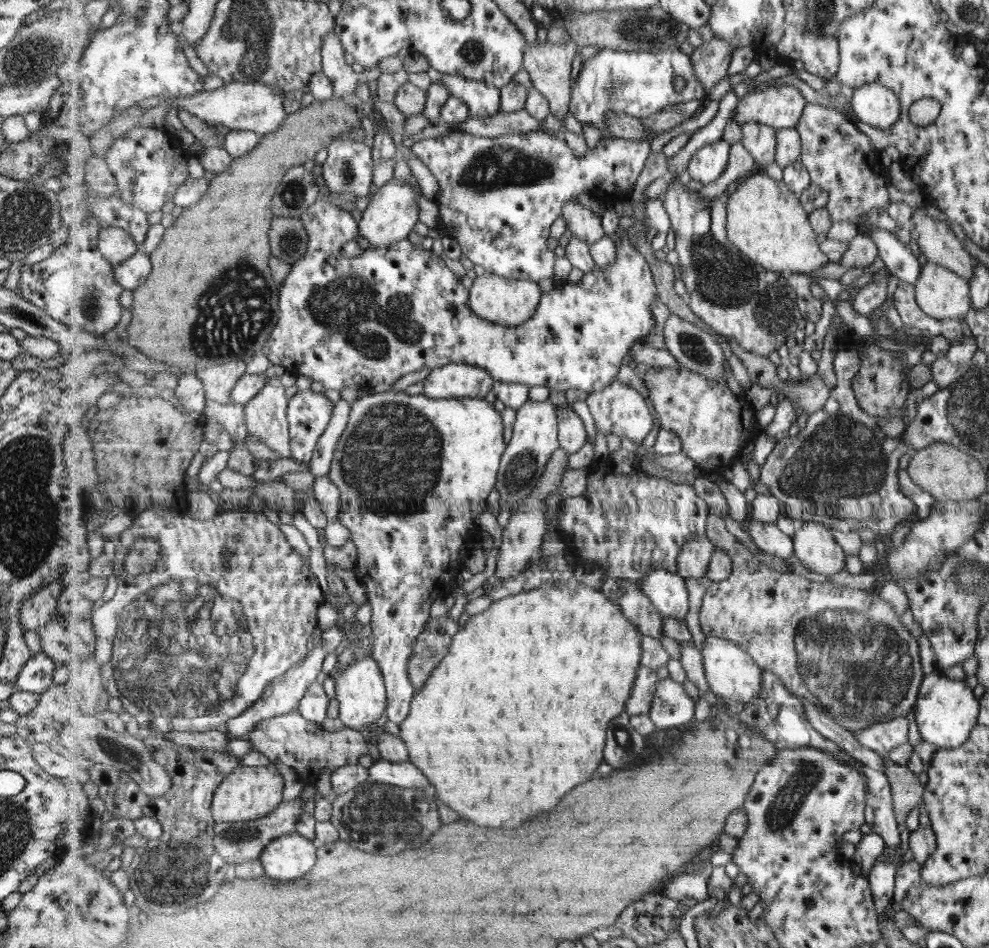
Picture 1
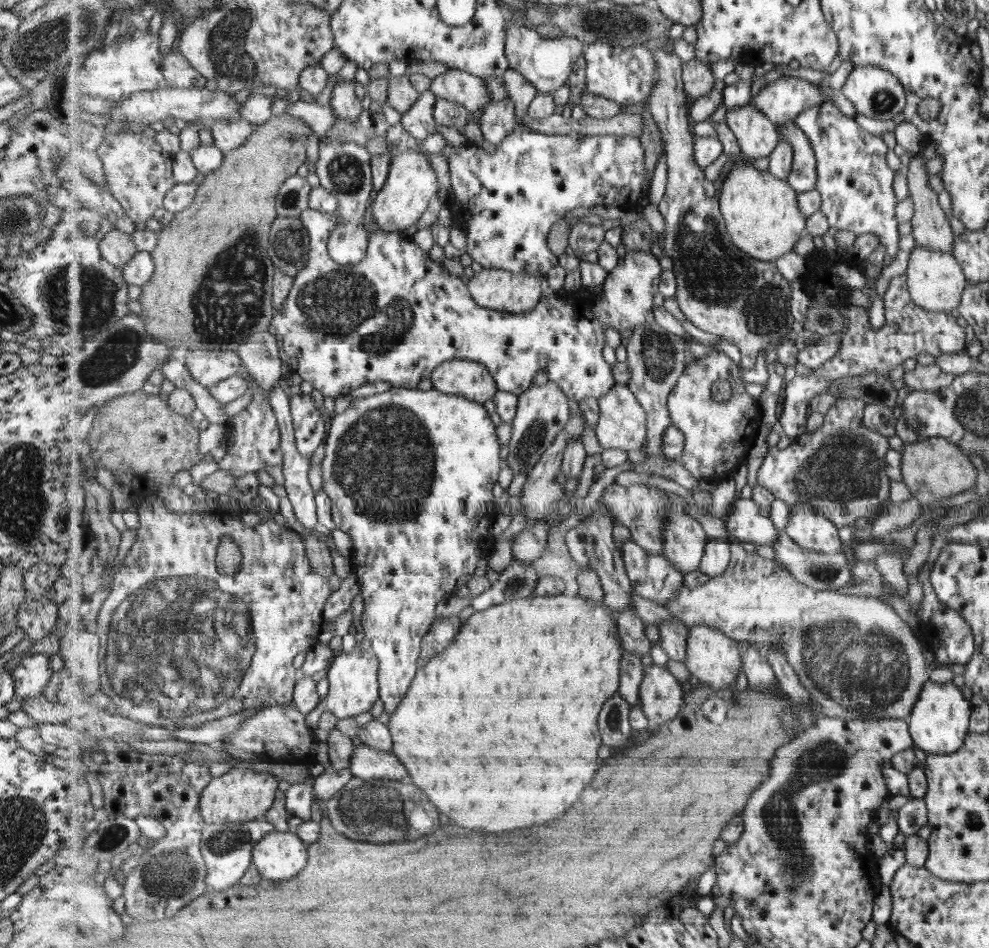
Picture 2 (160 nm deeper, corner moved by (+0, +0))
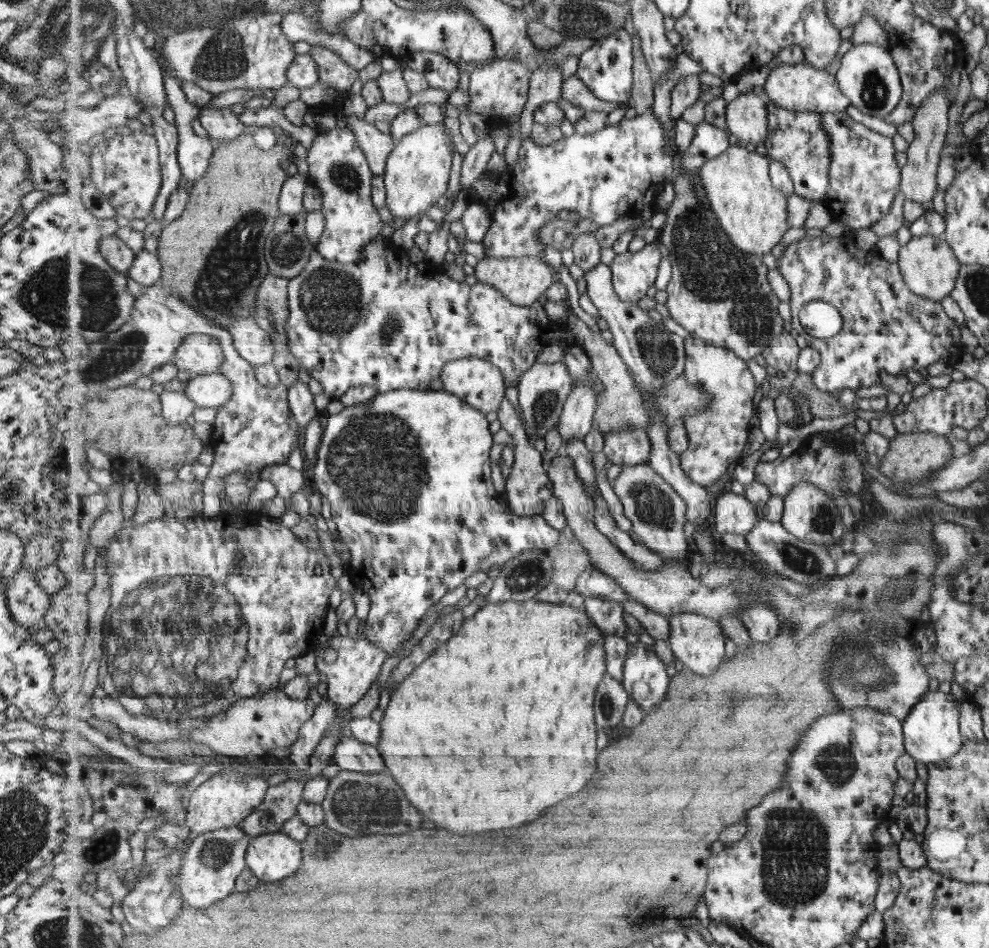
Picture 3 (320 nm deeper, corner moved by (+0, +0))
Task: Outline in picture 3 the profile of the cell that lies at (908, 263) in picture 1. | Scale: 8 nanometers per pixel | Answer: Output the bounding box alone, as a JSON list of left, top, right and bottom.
[821,112,902,230]

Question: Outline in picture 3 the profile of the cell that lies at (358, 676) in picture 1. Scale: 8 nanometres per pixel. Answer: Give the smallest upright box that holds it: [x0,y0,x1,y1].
[315,634,390,711]

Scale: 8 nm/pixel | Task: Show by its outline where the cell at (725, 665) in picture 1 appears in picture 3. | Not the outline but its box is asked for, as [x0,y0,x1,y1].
[670,613,727,676]

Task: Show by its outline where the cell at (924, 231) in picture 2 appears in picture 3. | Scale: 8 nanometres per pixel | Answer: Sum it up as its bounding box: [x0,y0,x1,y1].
[900,88,950,213]

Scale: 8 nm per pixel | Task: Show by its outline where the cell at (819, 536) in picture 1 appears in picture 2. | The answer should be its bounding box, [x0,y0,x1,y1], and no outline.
[784,503,843,554]

